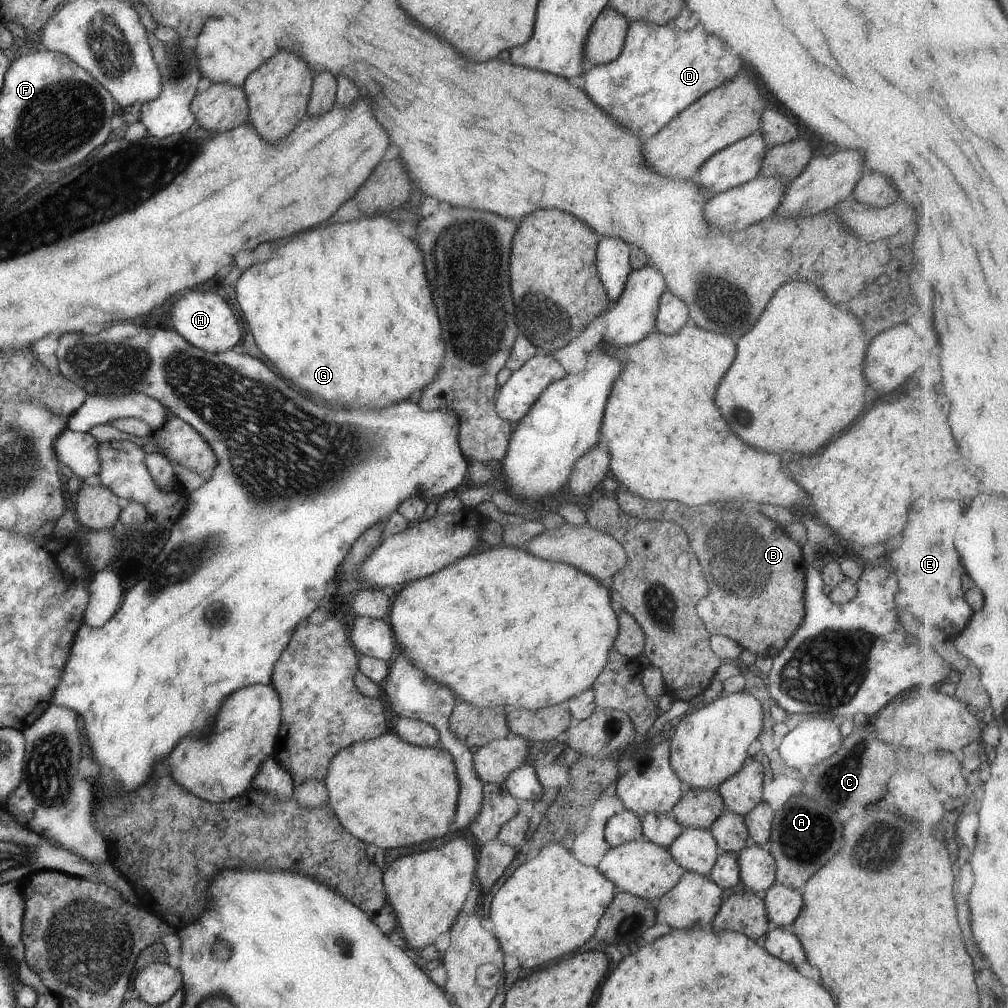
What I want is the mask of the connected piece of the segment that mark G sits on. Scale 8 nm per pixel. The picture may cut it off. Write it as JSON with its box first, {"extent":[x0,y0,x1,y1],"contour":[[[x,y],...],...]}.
{"extent":[235,213,445,408],"contour":[[[377,213],[371,215],[371,218],[357,218],[345,224],[329,224],[325,228],[311,230],[283,244],[281,248],[275,250],[275,258],[263,264],[253,264],[239,276],[235,283],[235,300],[243,312],[257,348],[275,366],[277,374],[281,374],[285,380],[293,380],[293,384],[299,386],[303,392],[323,398],[333,408],[361,408],[361,406],[383,408],[393,402],[405,400],[415,390],[422,391],[438,375],[444,361],[445,348],[441,340],[439,320],[437,320],[437,312],[435,312],[423,270],[425,268],[423,268],[419,248],[409,238],[399,233],[399,225]]]}

